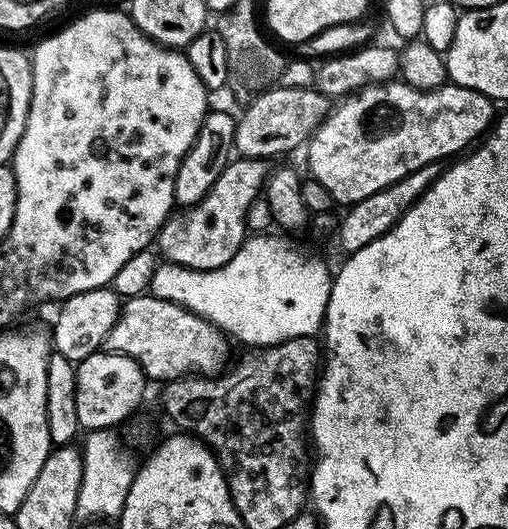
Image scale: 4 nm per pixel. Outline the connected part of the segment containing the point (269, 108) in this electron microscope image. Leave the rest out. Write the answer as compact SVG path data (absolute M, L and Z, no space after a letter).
M279 84L263 91L251 99L252 103L236 120L236 131L232 141L235 153L242 158L271 160L279 154L288 154L305 145L315 130L328 119L334 105L333 99L323 92L307 86L290 88Z

